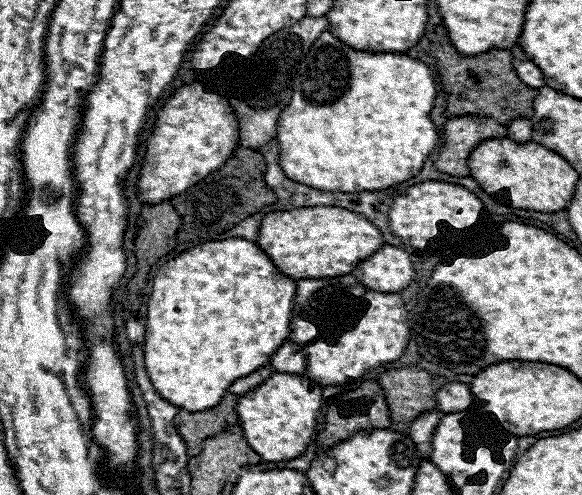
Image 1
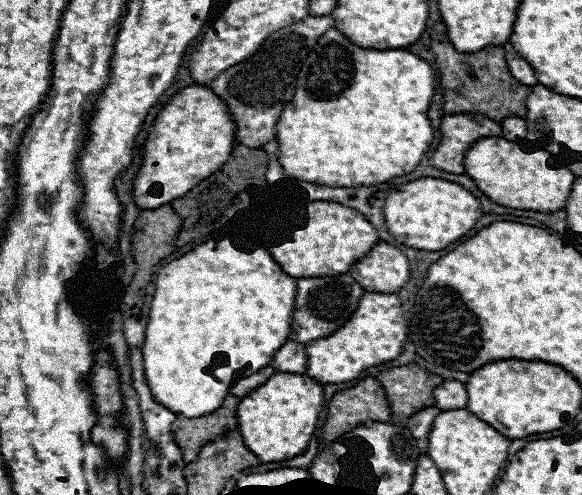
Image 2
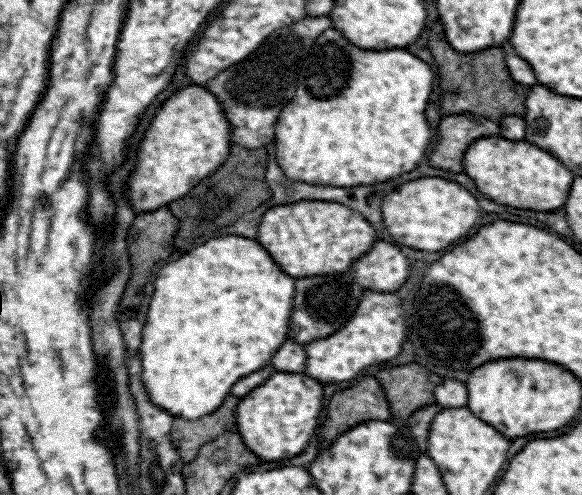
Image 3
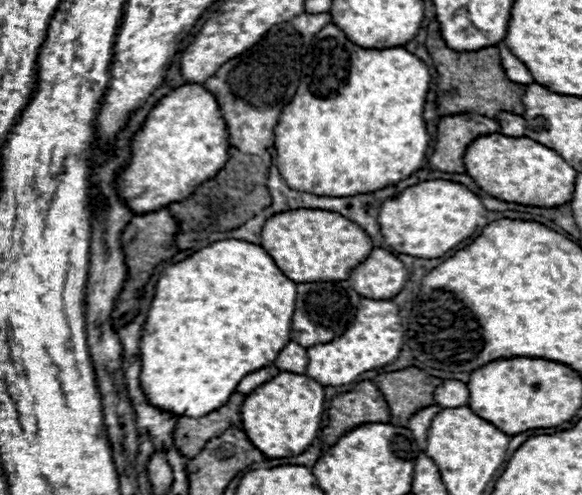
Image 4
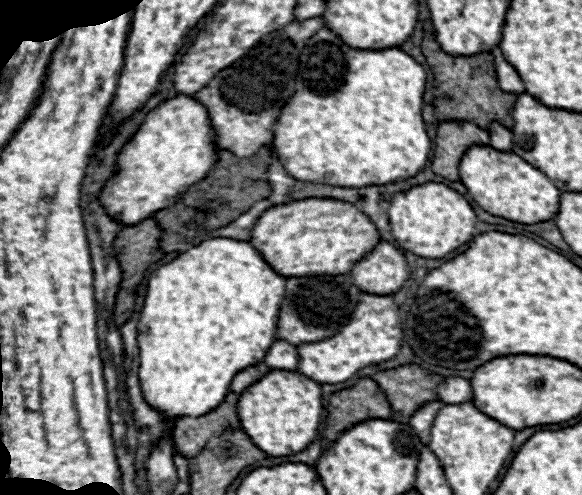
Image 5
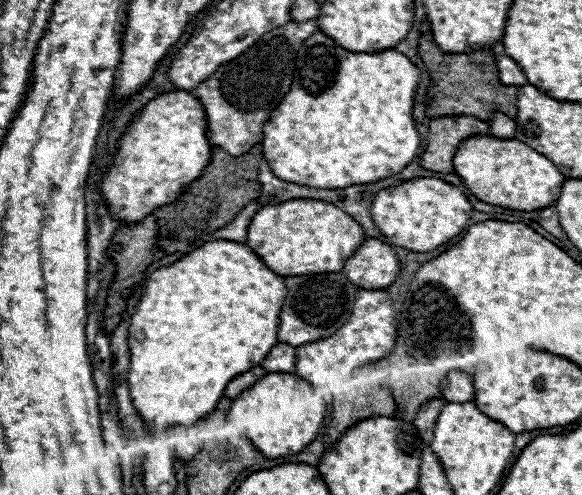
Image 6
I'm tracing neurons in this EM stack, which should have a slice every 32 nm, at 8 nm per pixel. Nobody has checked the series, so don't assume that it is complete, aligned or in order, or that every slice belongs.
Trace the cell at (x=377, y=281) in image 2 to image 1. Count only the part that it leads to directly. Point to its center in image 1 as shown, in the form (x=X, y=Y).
(x=391, y=270)

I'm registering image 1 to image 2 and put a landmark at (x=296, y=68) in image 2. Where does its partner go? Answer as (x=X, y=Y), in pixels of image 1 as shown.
(x=292, y=70)

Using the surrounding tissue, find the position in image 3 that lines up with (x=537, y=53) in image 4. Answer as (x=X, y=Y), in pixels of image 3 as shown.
(x=542, y=54)

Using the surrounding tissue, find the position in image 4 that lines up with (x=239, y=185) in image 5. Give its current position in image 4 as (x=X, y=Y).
(x=244, y=188)

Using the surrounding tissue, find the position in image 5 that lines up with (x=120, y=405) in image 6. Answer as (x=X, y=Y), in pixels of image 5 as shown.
(x=129, y=401)

